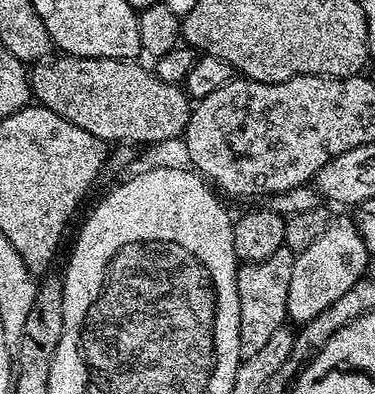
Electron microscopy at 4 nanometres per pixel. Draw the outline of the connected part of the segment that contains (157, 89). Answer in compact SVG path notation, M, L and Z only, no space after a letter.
M74 54L57 57L42 60L32 67L31 94L40 105L63 116L63 120L91 132L91 136L107 144L169 142L172 138L180 139L184 135L189 123L191 99L178 83L159 80L152 69L144 70L137 60L80 58Z

